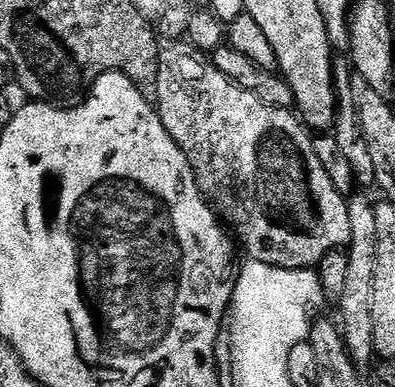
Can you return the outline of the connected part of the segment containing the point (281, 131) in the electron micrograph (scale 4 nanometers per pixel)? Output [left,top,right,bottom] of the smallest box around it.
[154,39,352,271]

